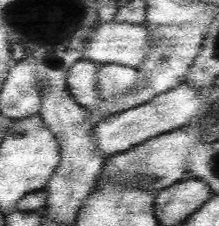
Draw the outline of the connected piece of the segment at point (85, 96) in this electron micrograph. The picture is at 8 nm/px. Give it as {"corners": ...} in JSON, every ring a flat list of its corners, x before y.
{"corners":[[82,58,67,70,68,92,83,107,89,107,101,101,96,78,99,68,100,64]]}

